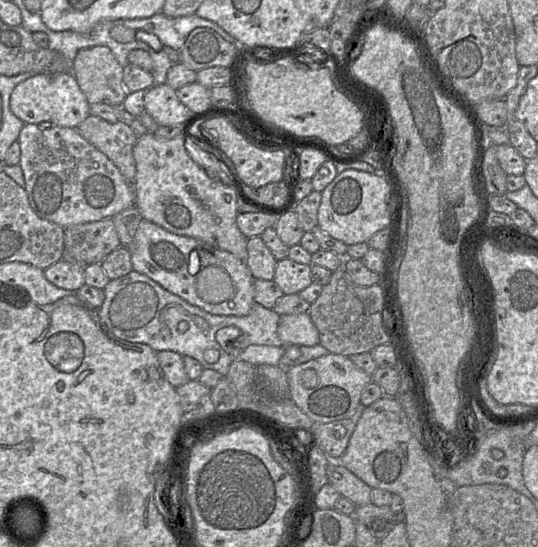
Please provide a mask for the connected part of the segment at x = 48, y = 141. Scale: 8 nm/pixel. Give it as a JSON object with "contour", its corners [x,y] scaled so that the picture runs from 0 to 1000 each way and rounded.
{"contour":[[[46,227],[35,245],[46,347],[54,373],[78,400],[115,417],[206,399],[249,375],[249,349],[210,296],[156,254],[141,234]]]}

